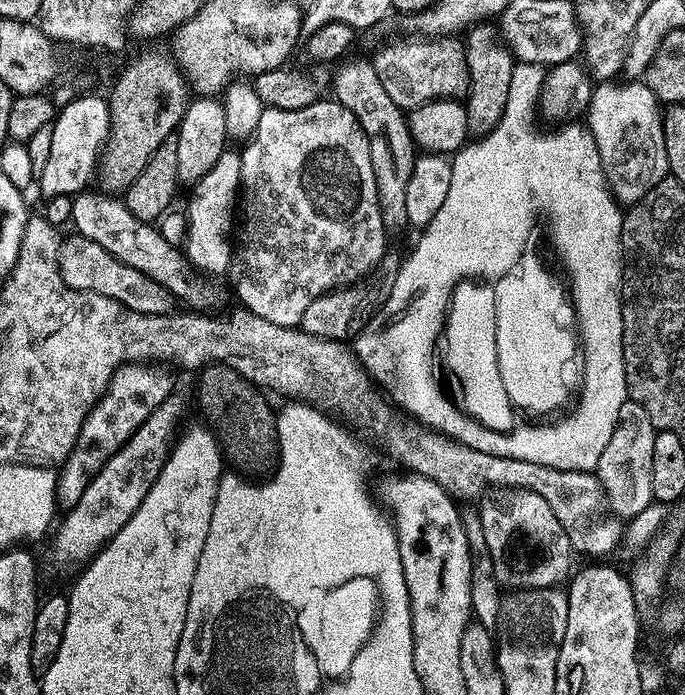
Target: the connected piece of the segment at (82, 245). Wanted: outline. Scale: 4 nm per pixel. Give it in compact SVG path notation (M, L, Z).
M79 234L71 235L68 237L65 235L61 239L60 249L56 254L60 277L67 288L114 298L114 302L122 302L122 306L138 314L162 314L173 311L172 293L166 291L158 282L154 282L154 278L146 278L142 270L134 270L134 266L126 266L126 262L118 262L118 258L102 250L98 242L90 242L90 238Z

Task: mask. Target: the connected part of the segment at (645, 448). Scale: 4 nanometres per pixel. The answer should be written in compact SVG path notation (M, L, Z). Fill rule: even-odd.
M628 400L622 410L618 410L618 426L614 426L614 434L610 434L610 442L606 450L602 450L602 458L598 458L594 474L600 479L612 511L621 518L642 514L642 510L654 502L650 490L650 469L657 431L650 422L650 414L646 414L638 402Z

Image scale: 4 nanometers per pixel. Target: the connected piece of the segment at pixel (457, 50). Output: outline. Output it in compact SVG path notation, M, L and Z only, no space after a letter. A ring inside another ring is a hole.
M419 38L420 40L392 40L384 44L376 52L376 57L371 57L374 70L382 82L383 89L390 94L392 102L400 109L411 110L422 106L431 100L447 100L456 98L467 89L468 67L464 62L464 51L459 39L456 38Z

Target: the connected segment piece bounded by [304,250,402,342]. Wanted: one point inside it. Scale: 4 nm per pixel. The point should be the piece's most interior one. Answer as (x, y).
(337, 315)

